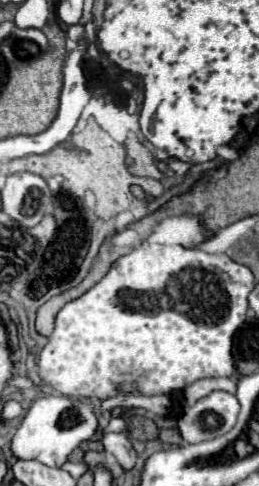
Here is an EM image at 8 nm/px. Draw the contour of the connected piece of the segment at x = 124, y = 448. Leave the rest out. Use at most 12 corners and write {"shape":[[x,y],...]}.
{"shape":[[107,432],[101,436],[111,452],[125,470],[135,466],[127,434]]}

